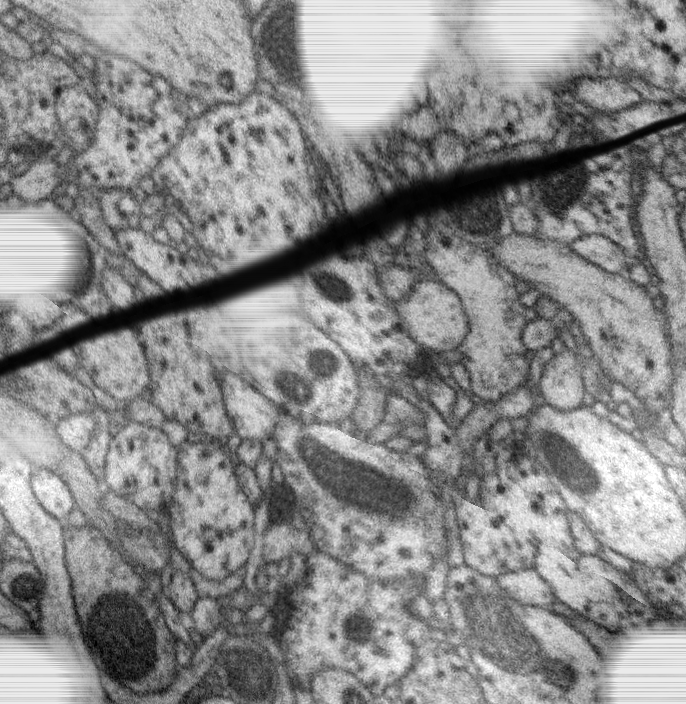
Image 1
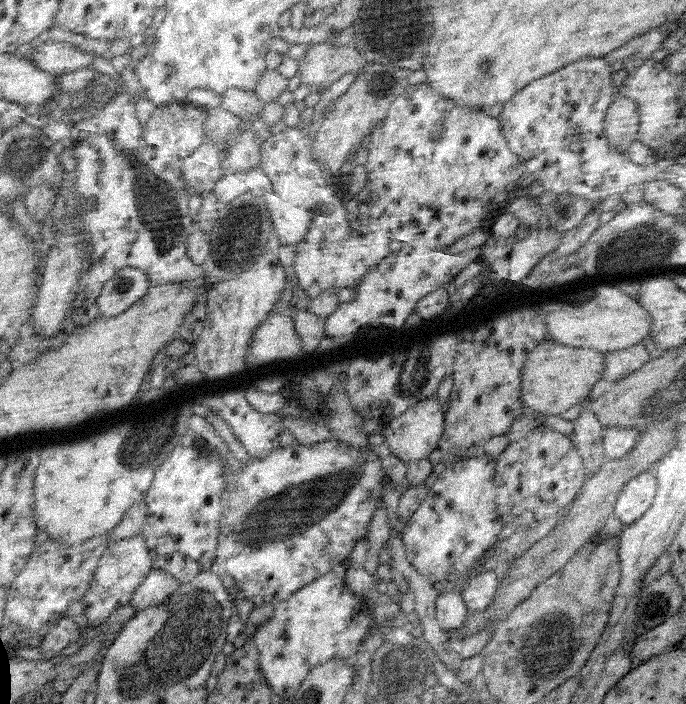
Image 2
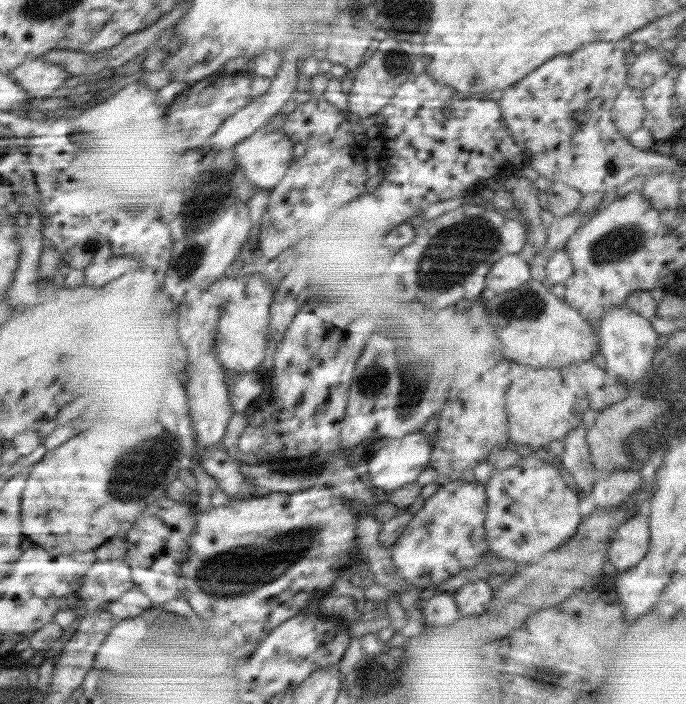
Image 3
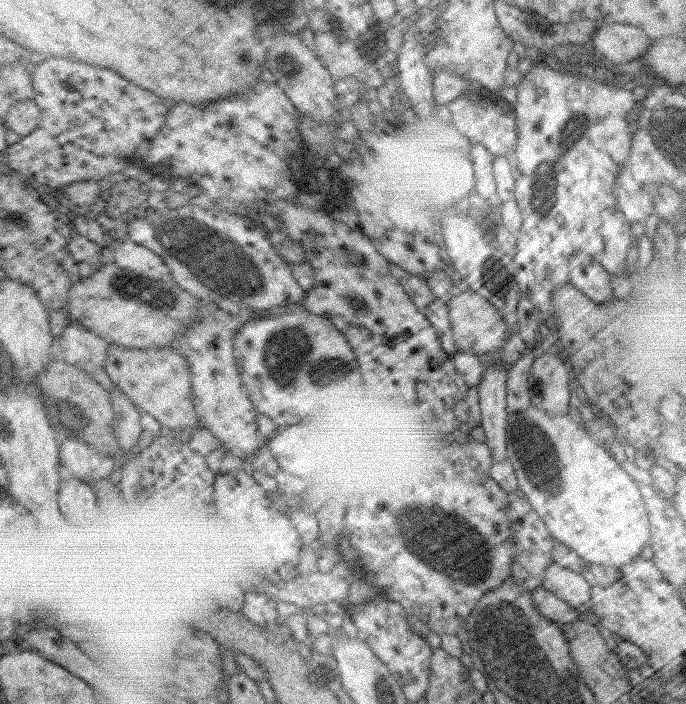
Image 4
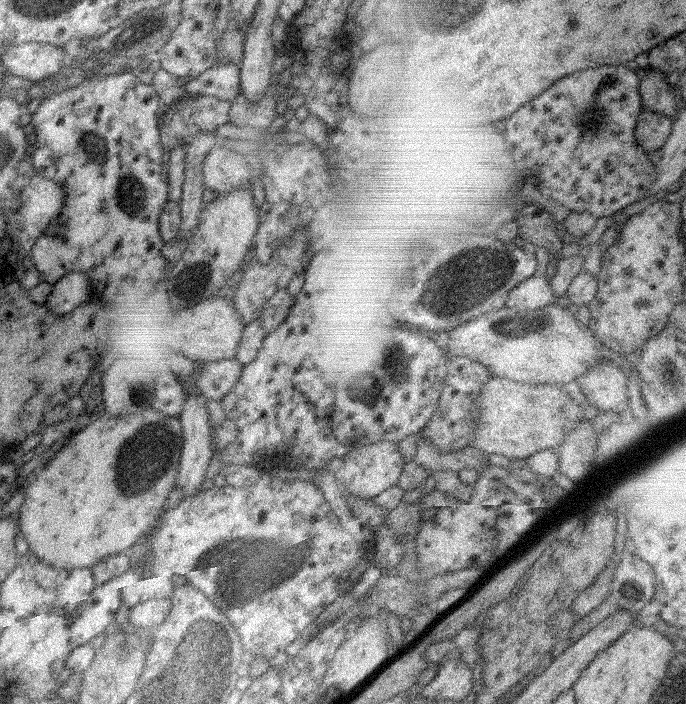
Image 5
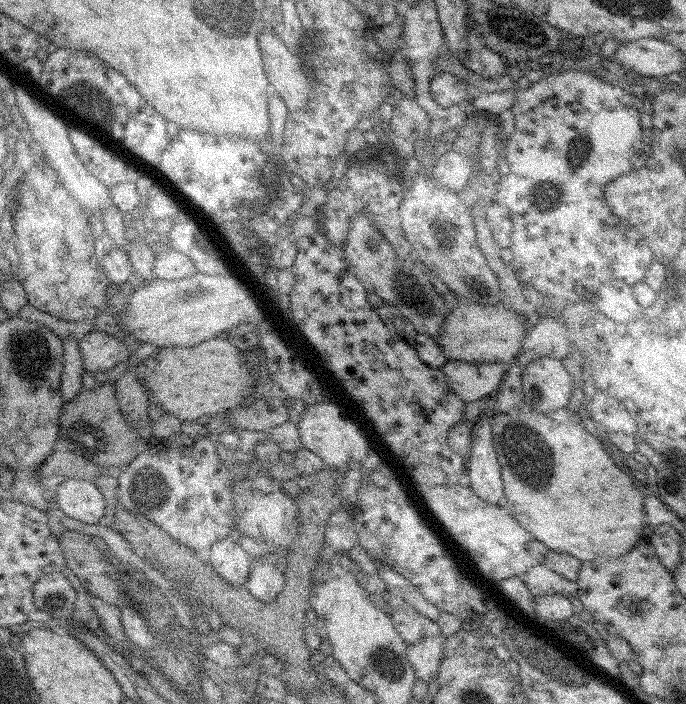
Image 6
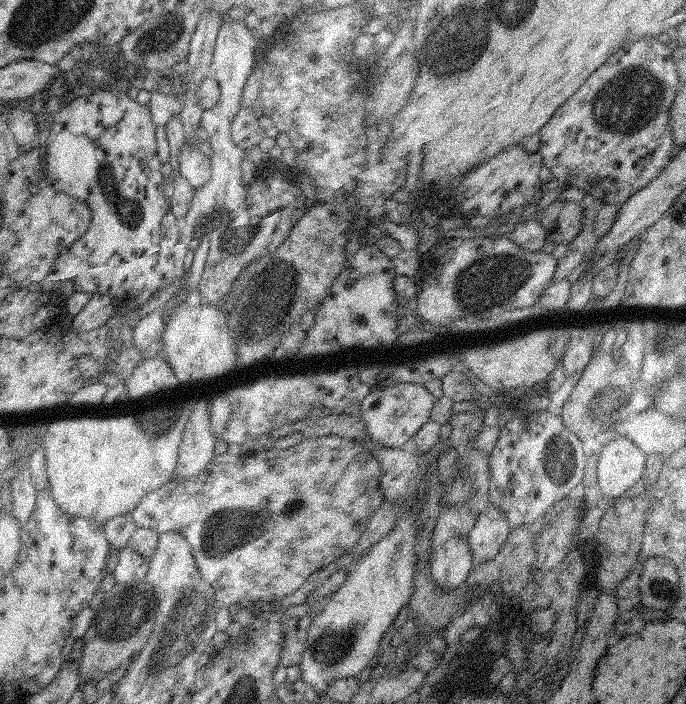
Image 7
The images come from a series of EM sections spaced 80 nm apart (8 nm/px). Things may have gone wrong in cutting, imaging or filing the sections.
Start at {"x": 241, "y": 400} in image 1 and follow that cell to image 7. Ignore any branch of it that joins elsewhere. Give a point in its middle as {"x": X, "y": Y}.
{"x": 398, "y": 412}

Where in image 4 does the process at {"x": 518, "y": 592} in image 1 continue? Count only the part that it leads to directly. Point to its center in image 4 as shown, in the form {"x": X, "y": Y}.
{"x": 547, "y": 605}

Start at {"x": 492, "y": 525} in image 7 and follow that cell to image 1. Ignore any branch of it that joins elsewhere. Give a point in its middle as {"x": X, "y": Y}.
{"x": 181, "y": 590}

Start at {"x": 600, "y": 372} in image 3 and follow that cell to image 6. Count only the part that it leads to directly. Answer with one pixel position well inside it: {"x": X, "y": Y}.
{"x": 99, "y": 352}

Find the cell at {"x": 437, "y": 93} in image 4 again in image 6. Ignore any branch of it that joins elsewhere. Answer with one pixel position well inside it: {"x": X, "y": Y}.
{"x": 447, "y": 91}

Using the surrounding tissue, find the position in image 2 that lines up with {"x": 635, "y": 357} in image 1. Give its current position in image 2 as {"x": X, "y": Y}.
{"x": 86, "y": 402}

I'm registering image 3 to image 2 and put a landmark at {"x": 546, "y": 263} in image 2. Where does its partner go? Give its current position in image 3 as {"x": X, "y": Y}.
{"x": 540, "y": 241}

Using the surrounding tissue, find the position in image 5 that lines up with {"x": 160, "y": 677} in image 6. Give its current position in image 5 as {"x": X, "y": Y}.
{"x": 532, "y": 669}

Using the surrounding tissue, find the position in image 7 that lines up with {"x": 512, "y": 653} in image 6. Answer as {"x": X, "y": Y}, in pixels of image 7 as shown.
{"x": 211, "y": 640}

